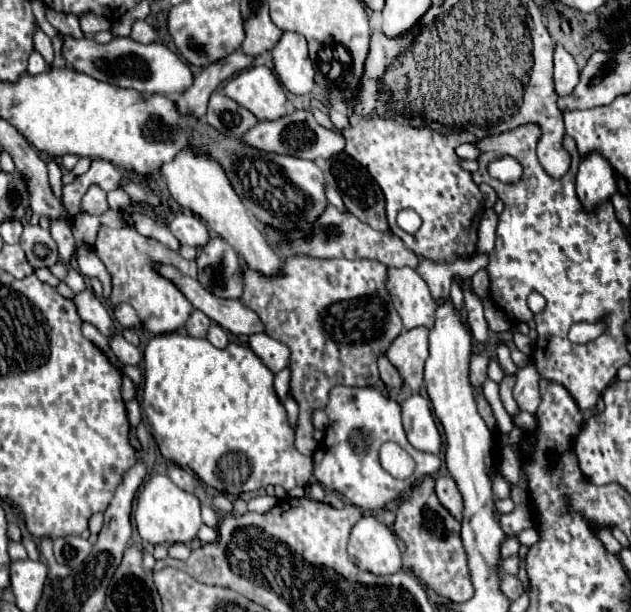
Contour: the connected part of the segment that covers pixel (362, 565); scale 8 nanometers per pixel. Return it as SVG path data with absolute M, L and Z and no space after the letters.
M371 515L361 517L353 527L349 557L359 569L373 575L393 575L401 569L401 551L395 535Z

